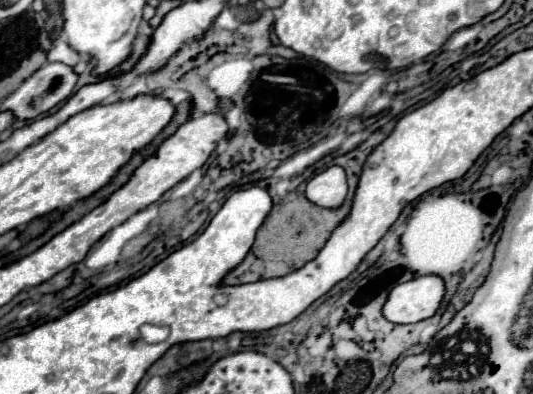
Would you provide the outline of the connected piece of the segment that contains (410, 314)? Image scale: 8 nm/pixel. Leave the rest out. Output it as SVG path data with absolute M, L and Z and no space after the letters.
M431 274L431 276L419 276L415 280L397 284L385 306L383 314L389 322L395 324L411 324L425 318L431 318L445 296L445 282L443 278Z

